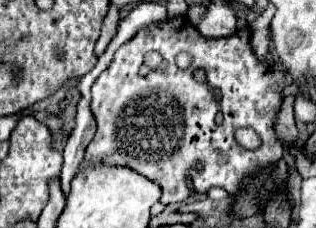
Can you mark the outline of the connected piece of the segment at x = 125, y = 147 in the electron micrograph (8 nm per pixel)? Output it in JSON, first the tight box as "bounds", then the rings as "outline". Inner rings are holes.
{"bounds":[79,16,287,206],"outline":[[[177,16],[177,18],[139,30],[139,34],[131,38],[131,42],[125,42],[115,52],[111,66],[95,80],[91,88],[91,94],[93,94],[91,112],[97,122],[97,132],[85,150],[85,158],[79,170],[93,168],[97,164],[127,166],[161,186],[161,192],[163,192],[161,204],[165,206],[187,200],[191,192],[207,192],[211,186],[221,186],[229,194],[237,194],[241,182],[245,182],[249,174],[253,174],[261,166],[275,164],[283,156],[283,150],[285,150],[285,144],[279,140],[275,132],[275,118],[281,110],[283,88],[287,84],[285,70],[279,62],[275,62],[271,52],[267,54],[267,60],[257,58],[251,46],[251,36],[253,36],[251,26],[245,26],[243,30],[237,30],[235,34],[227,38],[217,38],[217,40],[203,38],[199,36],[199,30],[189,22],[187,16]],[[151,50],[157,50],[163,56],[163,60],[167,62],[167,68],[149,70],[143,76],[141,74],[143,56]],[[181,50],[187,50],[193,54],[193,64],[185,72],[181,72],[175,64],[175,56]],[[197,70],[205,72],[205,82],[197,82],[193,78]],[[219,112],[223,114],[221,124],[215,122],[215,116]],[[237,128],[253,128],[257,136],[261,138],[261,146],[255,150],[243,148],[235,138]],[[221,154],[229,156],[229,162],[223,166],[217,162]],[[195,160],[205,162],[201,172],[193,168]]]}

